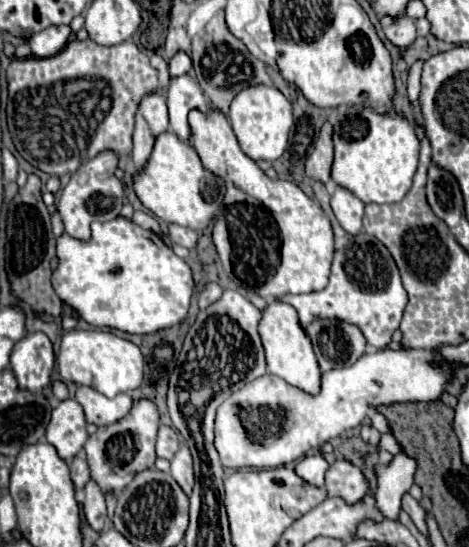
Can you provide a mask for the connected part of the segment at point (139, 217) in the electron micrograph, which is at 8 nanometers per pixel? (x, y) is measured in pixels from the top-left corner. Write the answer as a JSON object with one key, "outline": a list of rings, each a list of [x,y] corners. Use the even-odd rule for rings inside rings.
{"outline":[[[134,212],[132,222],[138,224],[140,228],[144,228],[144,230],[152,230],[152,232],[156,232],[156,234],[160,232],[160,224],[158,224],[158,220],[156,220],[152,214],[146,214],[146,212]]]}

